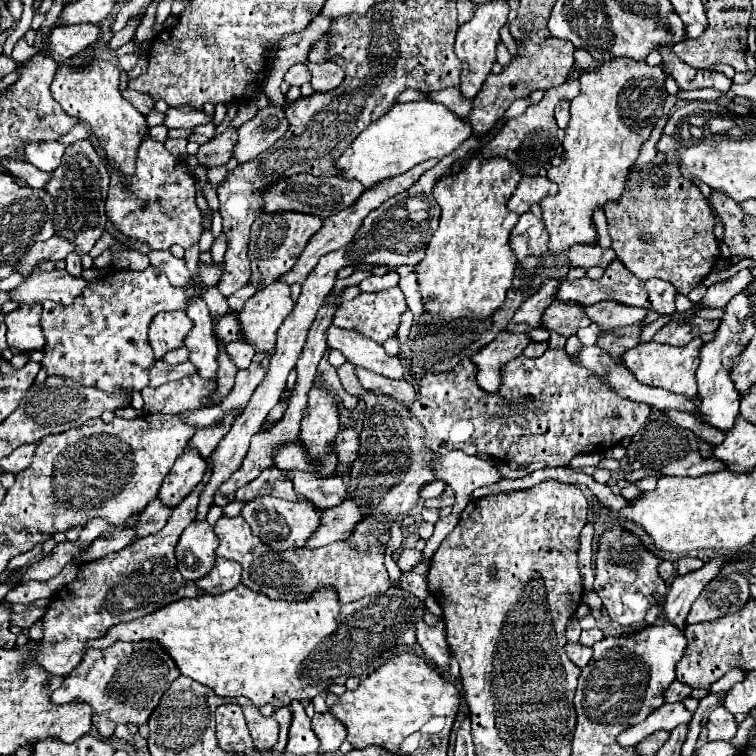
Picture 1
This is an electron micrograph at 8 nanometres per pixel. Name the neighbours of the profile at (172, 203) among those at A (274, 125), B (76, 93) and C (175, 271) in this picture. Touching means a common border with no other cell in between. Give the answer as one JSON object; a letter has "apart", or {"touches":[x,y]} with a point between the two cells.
{"A":"apart","B":{"touches":[134,161]},"C":{"touches":[161,249]}}

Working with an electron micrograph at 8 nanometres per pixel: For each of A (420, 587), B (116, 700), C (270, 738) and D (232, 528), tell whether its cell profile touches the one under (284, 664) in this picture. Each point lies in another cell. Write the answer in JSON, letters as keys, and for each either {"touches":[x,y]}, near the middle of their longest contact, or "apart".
{"A":{"touches":[410,593]},"B":{"touches":[140,641]},"C":{"touches":[251,702]},"D":{"touches":[312,595]}}

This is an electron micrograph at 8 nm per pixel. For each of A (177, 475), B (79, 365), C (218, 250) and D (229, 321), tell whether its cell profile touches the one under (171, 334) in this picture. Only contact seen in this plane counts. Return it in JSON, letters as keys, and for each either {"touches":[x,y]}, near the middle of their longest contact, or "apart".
{"A":"apart","B":{"touches":[151,322]},"C":"apart","D":"apart"}

